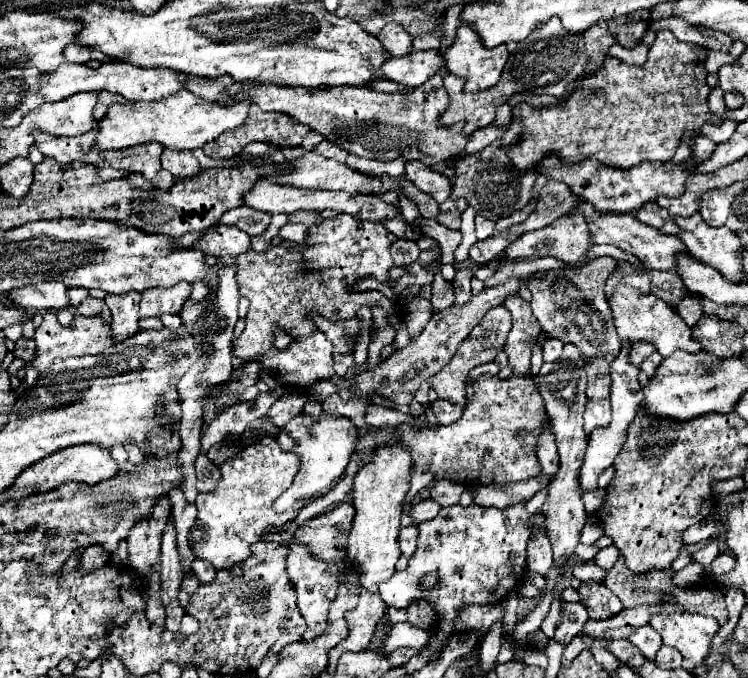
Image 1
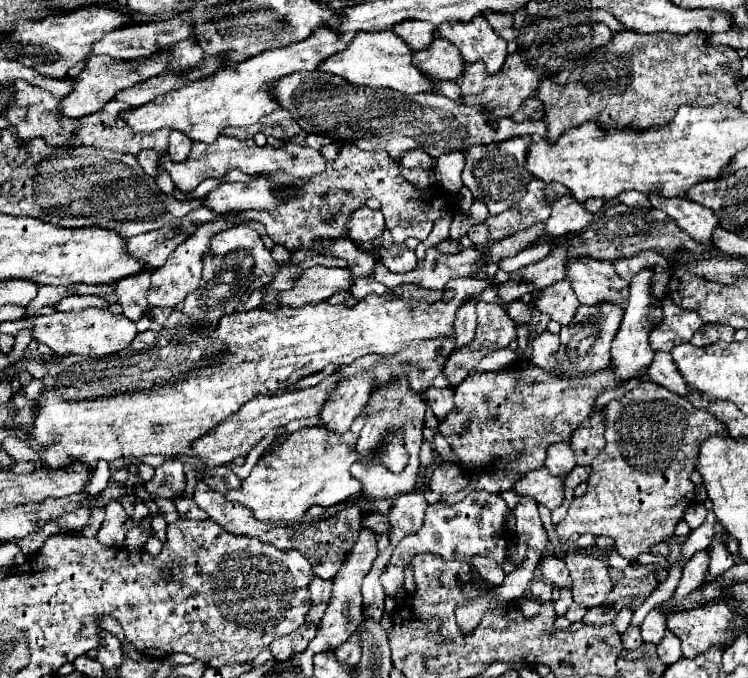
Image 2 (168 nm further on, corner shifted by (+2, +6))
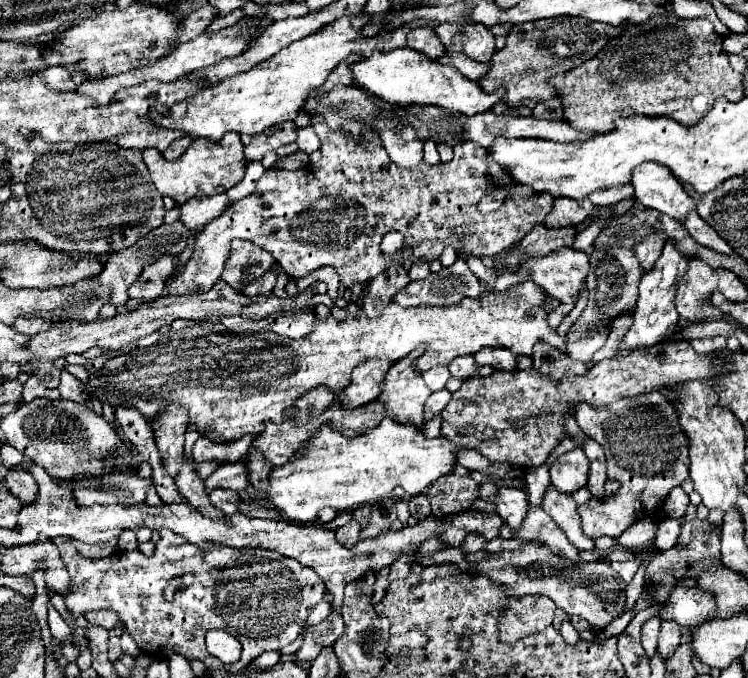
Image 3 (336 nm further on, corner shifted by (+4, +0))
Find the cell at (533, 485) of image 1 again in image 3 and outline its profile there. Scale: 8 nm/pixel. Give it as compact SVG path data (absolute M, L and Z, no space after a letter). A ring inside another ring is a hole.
M548 486L548 492L544 496L544 510L556 520L556 524L564 530L568 540L578 550L594 550L594 540L586 536L580 528L580 514L578 504L570 494L558 492L554 486Z

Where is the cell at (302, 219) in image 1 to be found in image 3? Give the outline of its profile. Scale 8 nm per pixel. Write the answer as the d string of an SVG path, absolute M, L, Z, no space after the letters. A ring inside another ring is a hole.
M322 116L312 118L312 128L316 130L321 142L320 160L316 164L308 164L298 170L268 168L260 178L254 194L230 204L224 216L218 216L216 220L204 226L204 230L196 238L196 248L192 252L192 258L188 260L186 270L166 286L169 295L208 292L220 280L224 262L230 256L230 242L236 238L250 240L266 248L274 256L274 260L284 268L284 272L290 274L292 278L304 278L312 270L328 264L334 266L336 270L348 268L348 280L344 280L344 284L352 284L352 282L368 282L374 276L386 272L390 266L404 264L402 252L398 252L398 256L392 260L386 260L382 256L380 242L384 234L388 234L390 230L396 230L404 236L402 248L412 250L410 256L412 264L440 258L446 246L452 246L458 258L468 258L468 256L482 258L482 256L498 256L500 252L518 246L520 240L536 224L542 224L552 210L552 202L554 202L552 196L532 196L528 188L516 186L512 192L508 192L508 198L496 212L480 214L476 208L478 202L482 200L482 196L486 196L486 192L496 188L498 182L488 172L488 160L484 160L486 148L474 142L458 142L454 146L454 158L450 162L428 164L422 160L414 168L400 168L390 160L378 132L374 132L372 128L362 128L360 142L354 142L352 134L346 130L330 130Z

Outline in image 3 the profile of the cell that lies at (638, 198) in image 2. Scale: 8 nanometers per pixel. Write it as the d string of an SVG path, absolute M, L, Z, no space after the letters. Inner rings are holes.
M614 184L610 188L600 188L598 192L592 192L588 198L594 206L614 206L626 198L630 198L632 186L630 184Z

